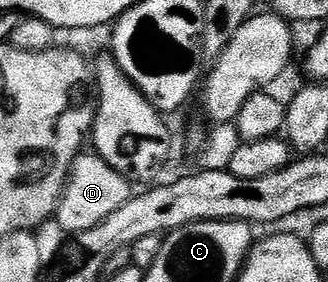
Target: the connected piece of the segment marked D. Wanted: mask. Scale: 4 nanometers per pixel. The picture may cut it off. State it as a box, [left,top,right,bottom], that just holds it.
[56,152,132,236]

